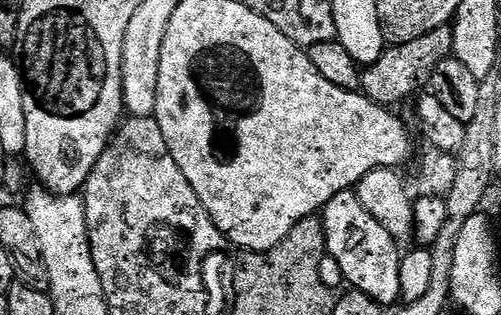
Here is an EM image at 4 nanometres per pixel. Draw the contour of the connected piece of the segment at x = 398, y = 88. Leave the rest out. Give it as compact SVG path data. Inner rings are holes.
M450 24L432 30L432 34L424 34L424 38L416 38L403 44L395 43L387 47L377 62L363 71L360 91L372 102L383 106L402 104L409 96L417 97L423 90L429 89L432 74L436 74L436 66L451 59L453 54L454 29Z

